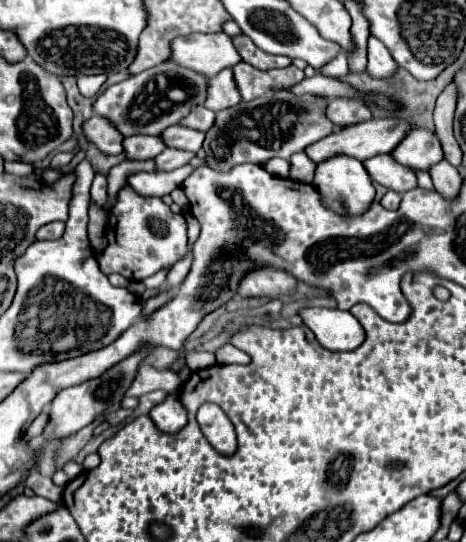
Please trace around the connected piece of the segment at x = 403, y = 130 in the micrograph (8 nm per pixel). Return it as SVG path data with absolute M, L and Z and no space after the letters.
M370 119L366 123L360 123L360 125L352 125L352 127L346 127L346 129L338 129L334 131L332 135L308 145L304 149L304 153L314 161L314 163L322 163L324 159L330 159L332 155L352 155L360 161L364 159L370 159L372 155L380 155L380 153L390 153L402 139L404 135L410 131L410 127L400 121L400 119Z

